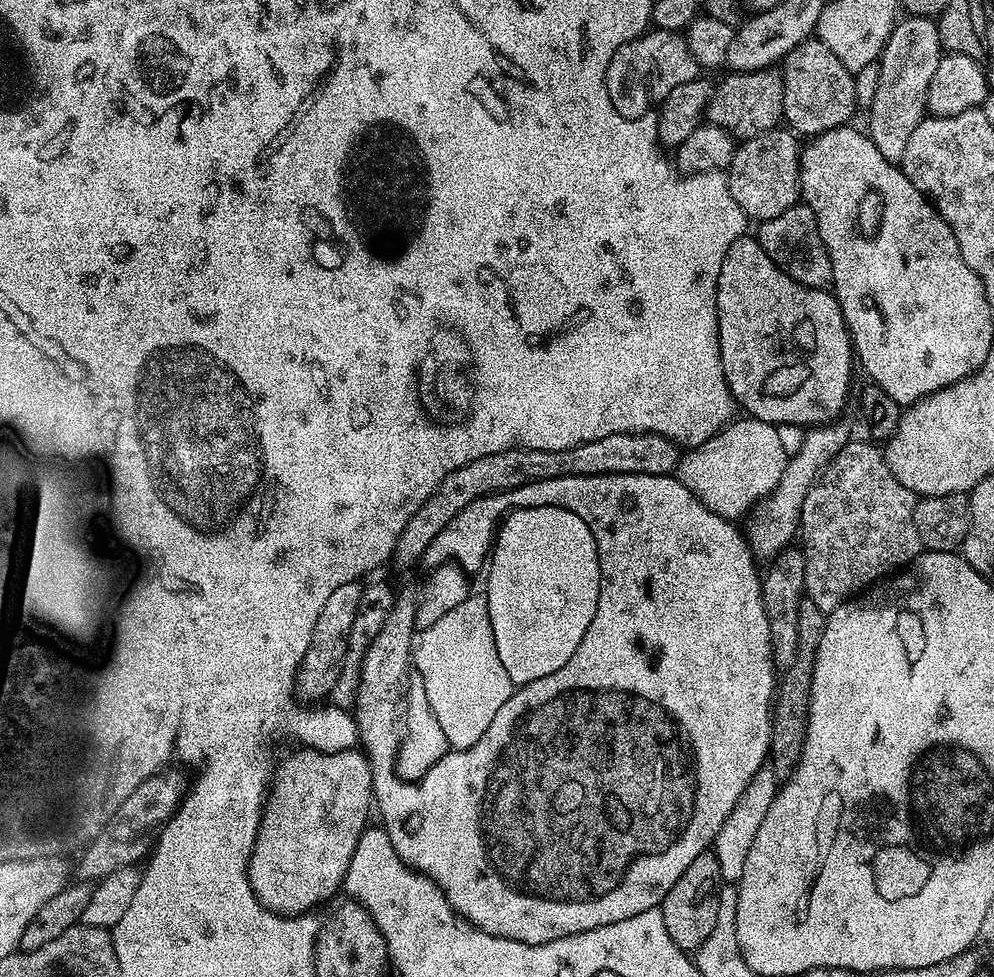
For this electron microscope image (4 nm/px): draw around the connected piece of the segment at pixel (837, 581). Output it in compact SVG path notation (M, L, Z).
M853 439L837 454L836 459L825 468L824 473L816 479L815 484L806 494L804 509L800 515L798 536L801 541L804 539L802 551L806 562L804 591L807 599L812 600L814 606L818 606L818 610L822 610L825 614L833 612L839 604L845 604L846 601L853 599L857 594L872 588L877 582L907 568L922 552L922 545L918 538L918 526L914 526L914 510L918 499L916 493L906 490L906 486L902 486L902 482L898 482L898 478L894 478L894 474L890 474L890 466L884 460L883 451L875 443L869 442L867 439L864 440Z

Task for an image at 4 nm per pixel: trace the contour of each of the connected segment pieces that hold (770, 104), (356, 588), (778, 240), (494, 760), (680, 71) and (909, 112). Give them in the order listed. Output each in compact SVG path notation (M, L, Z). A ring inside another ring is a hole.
M775 67L757 72L728 74L721 84L715 85L712 101L708 103L706 120L724 128L737 141L750 140L756 135L779 129L784 120L784 78Z
M359 583L340 586L338 590L334 590L334 594L330 594L326 606L322 606L322 614L316 623L315 638L312 640L306 658L300 664L298 673L297 691L301 701L327 701L332 695L334 686L338 686L338 678L346 662L351 626L354 625L355 615L358 614L361 591Z
M797 202L790 210L778 214L778 218L759 221L758 228L762 250L770 254L774 266L778 266L787 276L794 278L794 282L807 288L832 288L830 254L822 242L822 234L818 234L814 210L810 210L803 202Z
M614 474L613 476L563 476L556 481L539 480L533 484L525 484L522 488L515 488L509 492L499 494L489 494L482 500L475 500L474 503L466 506L463 512L459 512L449 522L446 538L437 538L433 540L430 546L426 546L422 561L423 567L426 566L426 569L433 570L442 564L453 563L460 565L466 573L473 574L473 572L478 571L483 566L484 559L487 558L488 551L492 548L492 539L496 536L496 545L492 548L492 561L488 564L488 589L486 589L486 595L488 597L490 624L493 626L494 642L497 644L498 658L501 659L502 666L506 668L515 691L513 691L512 696L501 702L497 714L491 718L489 729L482 731L481 737L473 745L465 745L463 748L457 745L450 746L448 748L448 760L445 765L432 762L432 766L426 768L418 776L402 774L402 766L400 764L402 764L404 746L416 737L414 730L406 730L406 725L410 723L410 717L408 717L407 710L404 709L404 679L408 676L408 668L410 672L410 669L413 667L414 641L417 639L418 629L415 620L417 597L412 592L411 594L408 592L401 594L400 592L395 597L395 604L393 609L390 610L390 616L387 618L382 632L373 640L373 644L369 648L363 662L360 672L360 689L357 690L356 703L354 705L354 715L359 743L362 745L364 754L369 757L368 765L372 771L374 804L378 812L380 808L380 816L384 819L382 827L388 833L398 858L402 858L402 862L407 864L408 867L415 868L421 876L426 876L429 880L433 880L437 887L444 892L444 897L461 920L467 920L475 928L481 928L486 934L491 936L501 936L507 940L517 940L523 944L554 942L564 936L573 936L579 932L589 932L595 928L610 926L614 922L622 922L626 918L634 918L634 914L642 914L651 908L659 908L661 902L666 898L670 886L674 886L674 882L678 882L678 878L682 878L682 870L686 870L686 866L690 866L690 862L694 862L694 858L698 858L704 852L709 851L710 845L715 841L718 830L722 826L722 822L726 822L730 810L734 810L734 806L742 798L742 794L750 784L752 776L758 774L760 768L765 767L766 761L769 759L768 747L772 741L774 693L778 688L778 676L774 671L772 662L770 622L764 609L762 576L759 571L756 573L758 560L746 539L745 533L741 529L739 532L736 527L737 525L733 521L712 513L675 475ZM504 508L510 509L510 512L506 513ZM499 520L502 521L500 533L496 536L496 523ZM620 568L624 568L624 584L620 584L620 574L618 574Z
M661 28L645 31L644 35L622 46L614 54L610 66L606 70L606 90L610 94L610 102L618 114L622 114L627 120L638 120L649 115L648 112L659 105L674 90L674 86L682 86L682 82L690 82L697 79L698 65L696 59L690 54L690 46L687 39L679 32L667 32Z
M911 16L897 21L880 57L877 93L866 125L874 146L886 162L899 165L918 122L927 113L930 81L943 55L939 25L931 17Z

